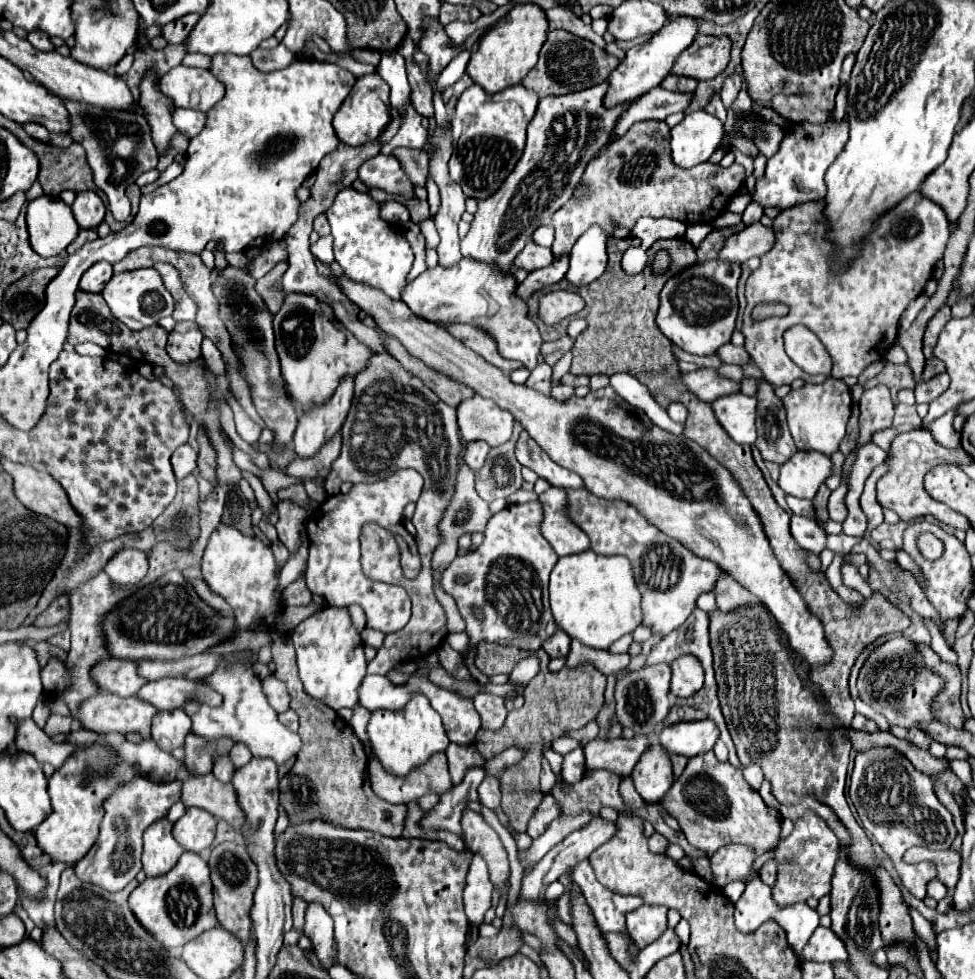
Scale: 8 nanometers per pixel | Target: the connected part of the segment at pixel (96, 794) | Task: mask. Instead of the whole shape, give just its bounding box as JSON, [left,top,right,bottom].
[35,744,137,866]

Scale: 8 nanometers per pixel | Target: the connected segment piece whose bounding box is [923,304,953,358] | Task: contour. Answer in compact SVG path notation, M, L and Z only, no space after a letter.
M943 306L935 316L933 316L933 320L929 320L929 324L927 324L927 330L925 330L925 338L923 338L923 354L929 358L929 356L933 356L933 348L935 348L935 344L937 344L937 338L939 338L939 334L941 334L941 330L945 328L945 324L951 320L953 316L951 316L951 306Z

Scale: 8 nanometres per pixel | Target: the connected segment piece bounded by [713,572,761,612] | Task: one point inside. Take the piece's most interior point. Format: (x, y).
(730, 595)

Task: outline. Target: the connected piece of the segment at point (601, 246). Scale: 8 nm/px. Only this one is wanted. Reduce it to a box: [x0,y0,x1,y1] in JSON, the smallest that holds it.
[565,226,607,286]

